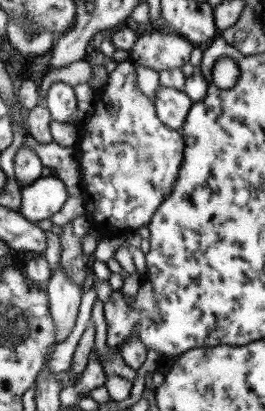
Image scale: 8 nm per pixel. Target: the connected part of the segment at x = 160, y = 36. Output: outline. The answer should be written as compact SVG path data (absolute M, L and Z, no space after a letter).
M154 29L139 37L130 50L129 60L137 67L142 65L158 72L181 69L191 62L194 47L193 42L173 31Z

